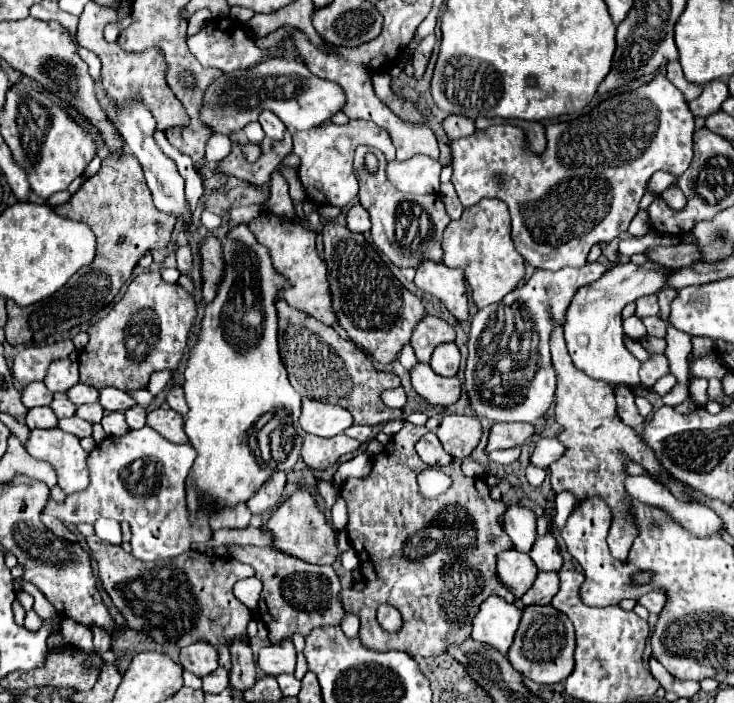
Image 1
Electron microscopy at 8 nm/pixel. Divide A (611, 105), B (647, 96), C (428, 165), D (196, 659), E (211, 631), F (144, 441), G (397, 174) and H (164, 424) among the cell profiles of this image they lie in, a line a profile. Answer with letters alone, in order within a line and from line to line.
A B
C G
D
E
F
H

